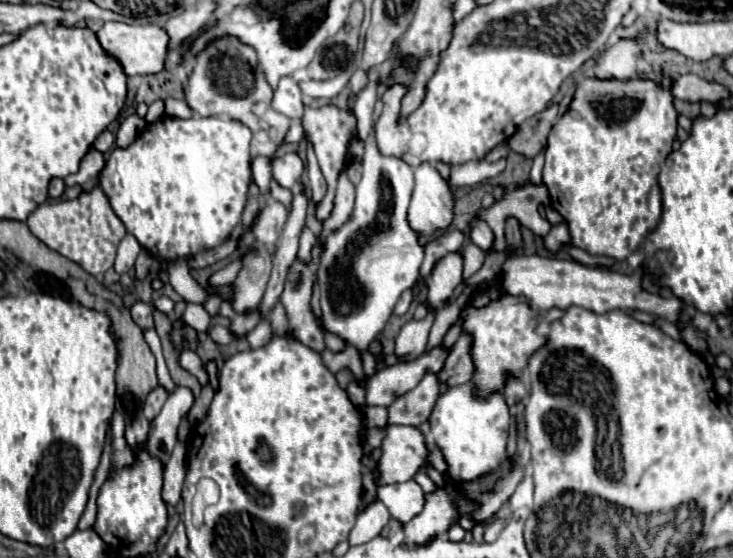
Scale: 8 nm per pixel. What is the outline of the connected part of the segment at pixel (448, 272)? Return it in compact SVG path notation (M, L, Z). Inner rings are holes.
M458 252L446 254L436 262L432 276L428 280L428 304L432 308L442 308L444 302L462 282L462 256Z

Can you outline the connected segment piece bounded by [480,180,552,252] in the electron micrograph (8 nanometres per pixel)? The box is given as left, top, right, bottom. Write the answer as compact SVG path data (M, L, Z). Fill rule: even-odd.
M526 180L524 186L506 192L502 200L498 200L490 210L480 212L480 216L488 222L488 226L494 232L494 244L490 252L504 252L506 250L506 236L504 236L504 220L508 216L514 216L520 220L522 226L530 228L538 236L548 236L552 230L552 224L540 216L538 208L542 202L550 202L548 188L544 184L534 184Z

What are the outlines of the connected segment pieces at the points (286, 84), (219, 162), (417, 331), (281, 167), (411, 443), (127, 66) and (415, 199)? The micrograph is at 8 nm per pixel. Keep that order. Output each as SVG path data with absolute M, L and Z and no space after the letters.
M284 76L274 90L272 108L288 118L302 118L302 92L292 76Z
M164 116L162 120L148 124L128 148L116 146L110 152L110 158L98 172L98 186L106 194L114 214L126 226L128 234L136 236L140 246L152 256L172 262L176 258L188 260L198 252L214 250L228 240L234 226L242 222L242 212L248 204L250 178L250 130L244 124L216 116L192 116L186 120Z
M428 314L424 320L412 320L410 326L402 326L396 338L396 356L400 362L416 360L420 354L424 354L432 322L434 314Z
M288 152L288 154L282 154L274 160L274 180L282 188L290 190L302 174L304 174L304 162L298 154Z
M388 426L386 438L382 442L382 458L378 462L382 474L380 484L412 480L422 466L430 466L428 456L430 450L420 428Z
M140 17L139 24L133 25L122 22L104 22L104 26L96 32L98 42L106 50L110 58L120 62L126 76L136 74L156 74L164 68L164 56L168 52L168 36L161 25L149 17Z
M420 164L414 170L416 188L412 194L408 220L420 234L432 234L436 228L446 228L452 222L452 194L450 186L430 164Z

